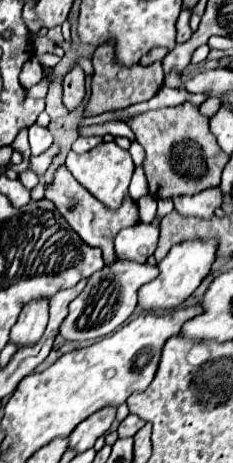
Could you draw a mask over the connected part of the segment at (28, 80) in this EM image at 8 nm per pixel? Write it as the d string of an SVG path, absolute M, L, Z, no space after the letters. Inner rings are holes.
M32 56L32 58L24 64L24 68L22 68L20 82L22 82L22 86L25 89L29 89L40 81L42 74L44 74L44 72L42 72L42 66L40 66L38 58Z

